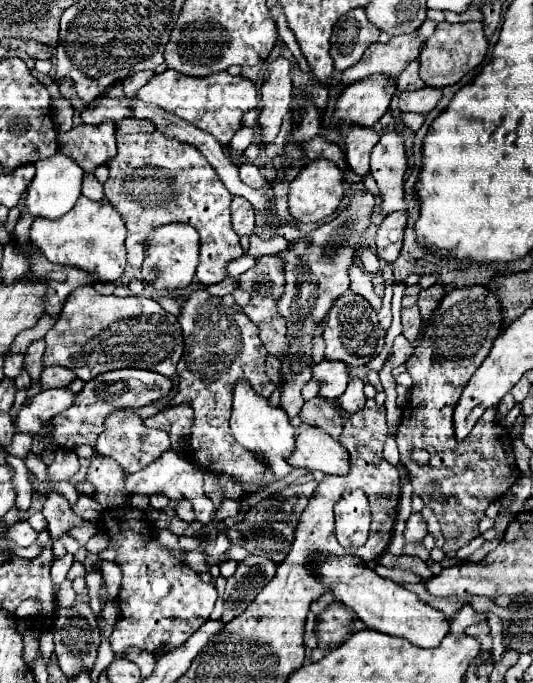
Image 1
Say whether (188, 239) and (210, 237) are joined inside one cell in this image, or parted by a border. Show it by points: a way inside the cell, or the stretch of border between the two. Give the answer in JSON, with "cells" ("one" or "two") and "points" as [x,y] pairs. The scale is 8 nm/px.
{"cells":"two","points":[[147,241],[155,228],[170,223],[190,224],[199,233],[199,265],[196,269],[196,279],[185,289],[169,291]]}

